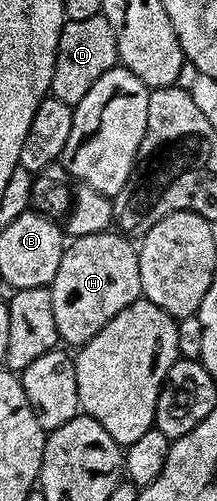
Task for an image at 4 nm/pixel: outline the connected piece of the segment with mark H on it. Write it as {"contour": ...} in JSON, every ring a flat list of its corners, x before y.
{"contour":[[115,230,76,236,64,247,61,266,57,266,57,274,49,287,60,341,64,345,81,346,89,342,105,322,117,318,121,310,143,296,136,245]]}

